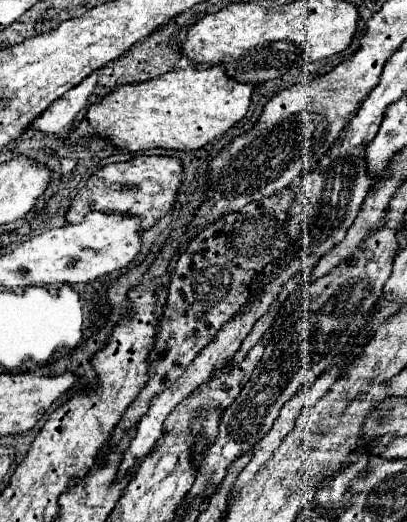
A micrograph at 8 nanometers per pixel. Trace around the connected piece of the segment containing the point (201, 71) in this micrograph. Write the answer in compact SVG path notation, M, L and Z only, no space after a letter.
M223 63L173 69L155 79L111 91L97 105L87 109L87 115L69 141L75 143L79 137L99 133L111 139L113 145L131 153L155 147L179 151L201 149L245 117L251 95L253 85L231 79Z

